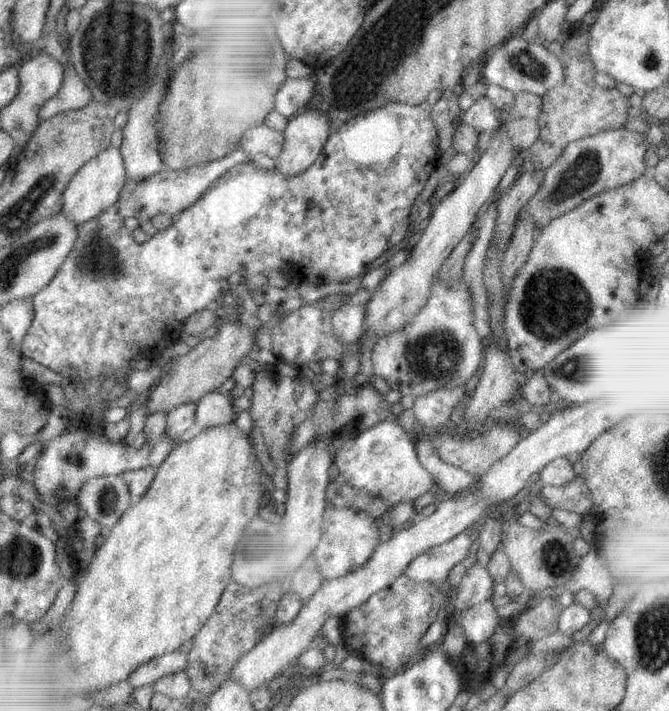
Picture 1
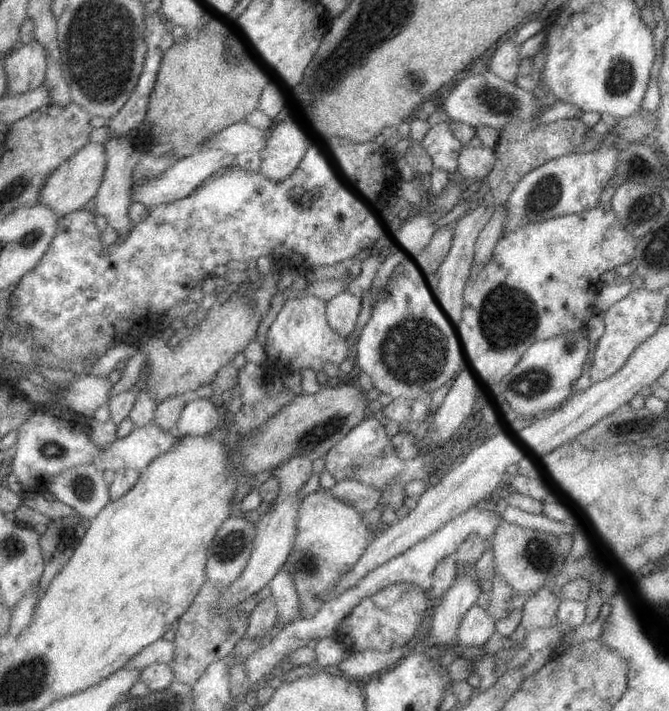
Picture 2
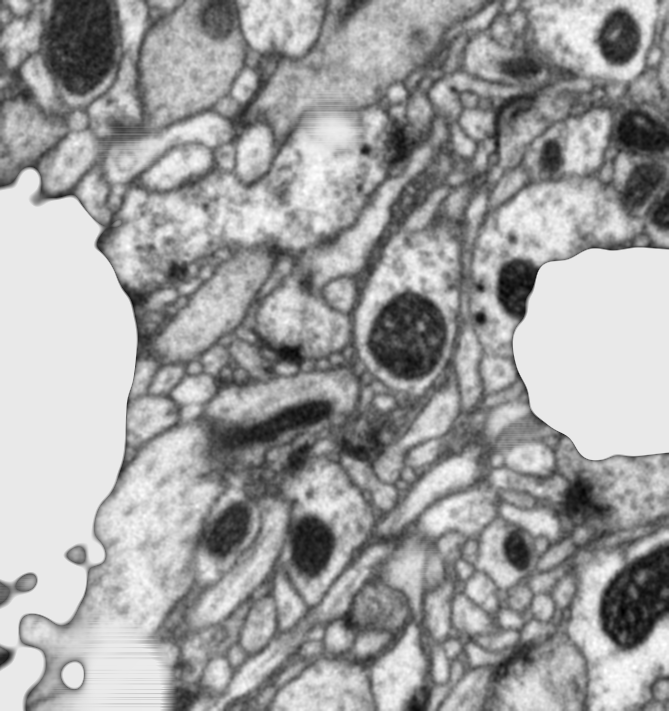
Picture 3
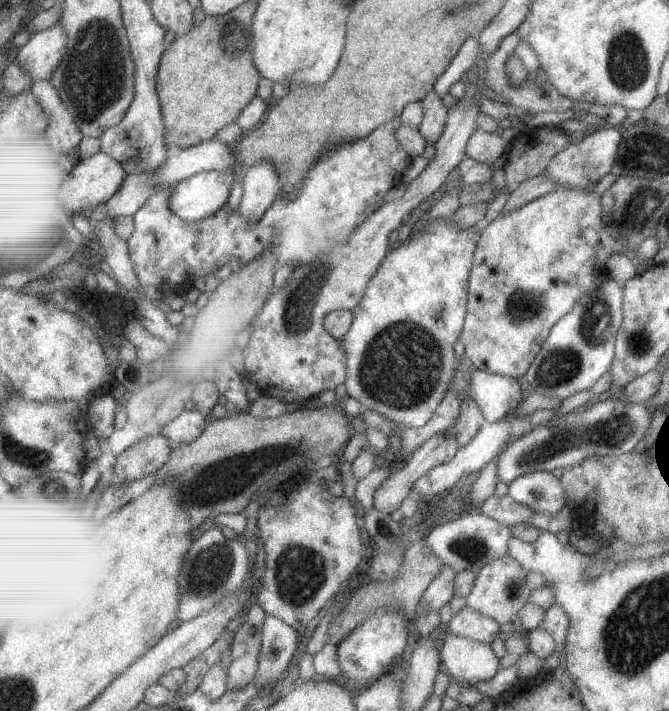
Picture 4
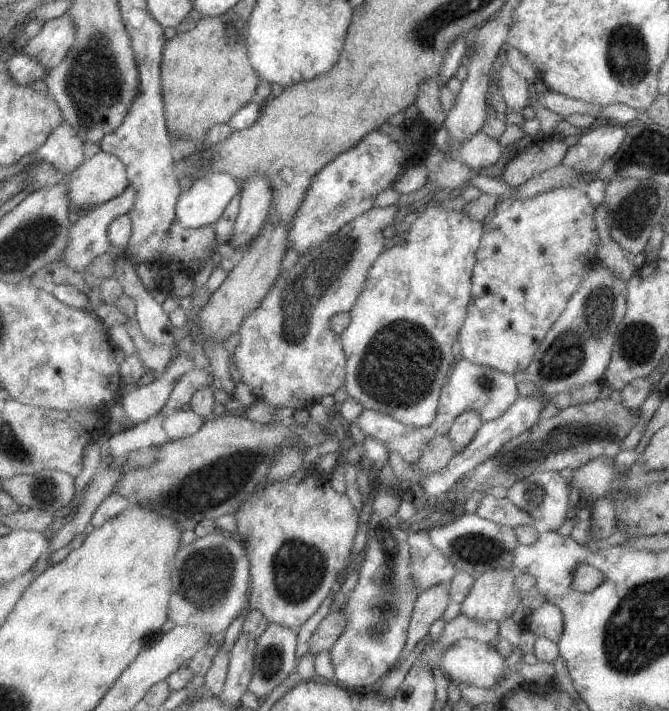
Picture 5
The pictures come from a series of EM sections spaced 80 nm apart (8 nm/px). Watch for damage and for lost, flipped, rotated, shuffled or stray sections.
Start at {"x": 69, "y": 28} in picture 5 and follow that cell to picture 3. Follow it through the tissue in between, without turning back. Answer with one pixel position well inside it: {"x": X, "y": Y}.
{"x": 23, "y": 38}

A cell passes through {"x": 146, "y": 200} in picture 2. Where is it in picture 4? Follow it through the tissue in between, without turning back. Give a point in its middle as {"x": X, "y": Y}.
{"x": 200, "y": 197}

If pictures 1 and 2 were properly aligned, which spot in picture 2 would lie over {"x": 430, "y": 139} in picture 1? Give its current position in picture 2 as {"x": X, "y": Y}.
{"x": 385, "y": 166}

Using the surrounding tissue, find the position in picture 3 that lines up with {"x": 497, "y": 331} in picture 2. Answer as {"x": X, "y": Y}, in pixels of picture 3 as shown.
{"x": 514, "y": 305}

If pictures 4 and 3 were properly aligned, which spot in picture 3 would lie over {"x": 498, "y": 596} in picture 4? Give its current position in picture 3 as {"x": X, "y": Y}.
{"x": 500, "y": 566}

